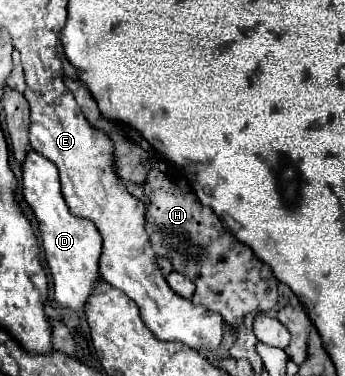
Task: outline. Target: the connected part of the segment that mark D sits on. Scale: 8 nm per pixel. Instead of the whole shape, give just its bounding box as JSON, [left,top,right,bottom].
[22,149,102,311]

